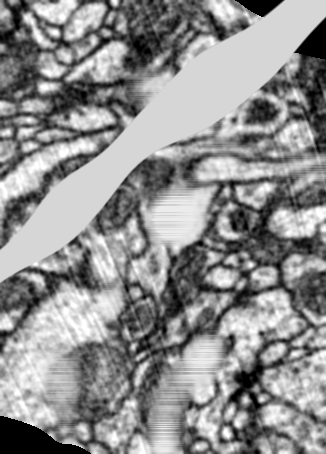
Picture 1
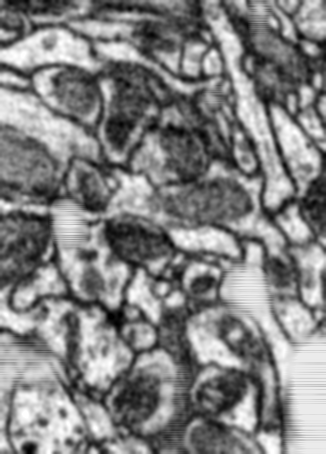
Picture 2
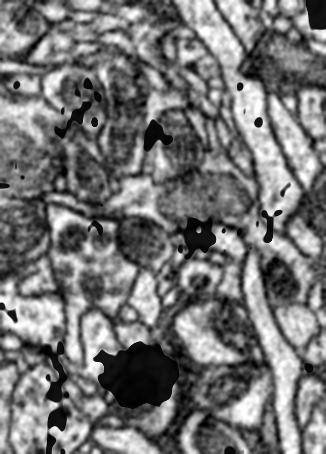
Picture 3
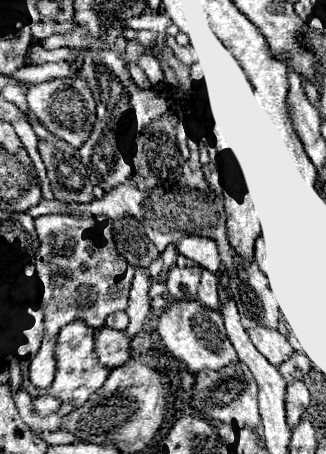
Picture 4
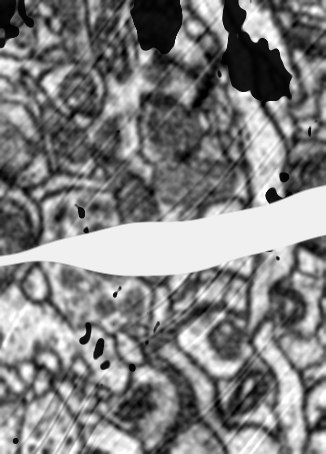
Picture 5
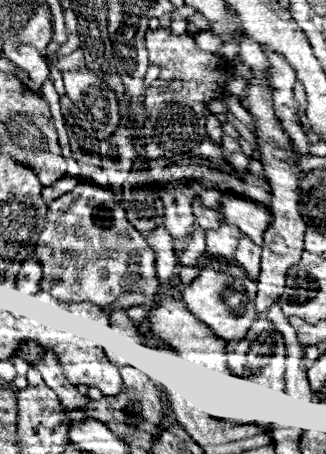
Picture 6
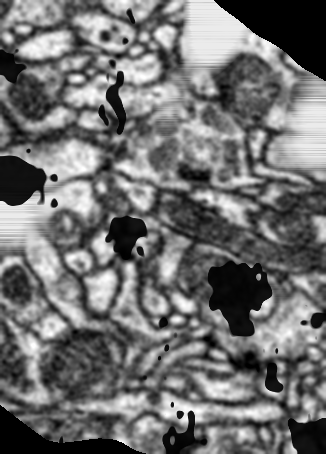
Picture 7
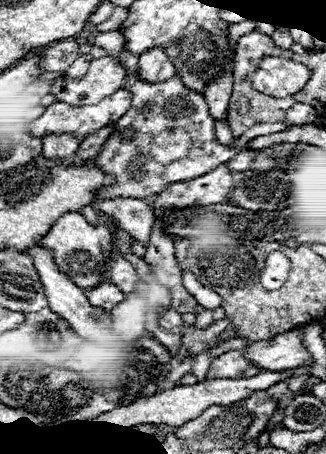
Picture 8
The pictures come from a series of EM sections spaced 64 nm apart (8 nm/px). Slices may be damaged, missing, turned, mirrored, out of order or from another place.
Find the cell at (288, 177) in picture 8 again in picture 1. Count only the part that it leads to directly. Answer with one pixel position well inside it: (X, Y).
(8, 301)

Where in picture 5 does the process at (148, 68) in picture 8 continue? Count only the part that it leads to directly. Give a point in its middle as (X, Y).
(35, 287)

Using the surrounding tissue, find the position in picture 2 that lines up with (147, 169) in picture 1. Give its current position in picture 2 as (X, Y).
(227, 188)

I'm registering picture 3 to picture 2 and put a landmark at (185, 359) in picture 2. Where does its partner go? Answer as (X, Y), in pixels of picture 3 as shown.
(184, 359)

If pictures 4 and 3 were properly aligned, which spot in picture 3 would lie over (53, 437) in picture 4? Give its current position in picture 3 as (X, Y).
(93, 415)

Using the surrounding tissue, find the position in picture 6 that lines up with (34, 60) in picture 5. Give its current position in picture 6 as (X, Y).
(54, 51)

